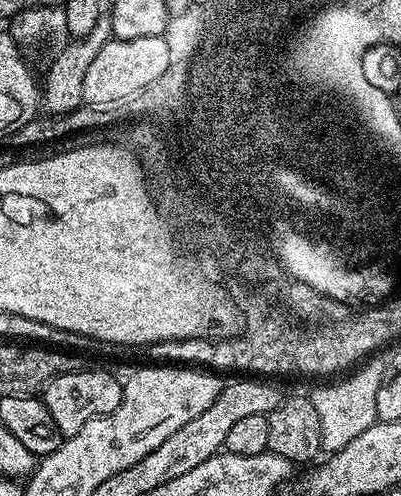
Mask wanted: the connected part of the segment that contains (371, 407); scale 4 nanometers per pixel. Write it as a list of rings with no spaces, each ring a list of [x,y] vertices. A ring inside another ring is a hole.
[[[379,357],[368,358],[362,365],[356,366],[342,377],[320,382],[323,383],[320,387],[309,392],[313,409],[317,409],[317,417],[321,421],[321,445],[324,452],[345,449],[345,445],[349,445],[353,437],[365,433],[365,429],[372,427],[379,419],[377,389],[381,389],[385,363],[382,358],[377,358]]]

